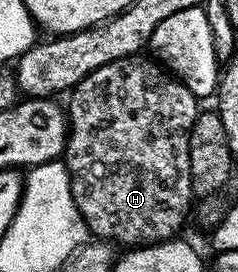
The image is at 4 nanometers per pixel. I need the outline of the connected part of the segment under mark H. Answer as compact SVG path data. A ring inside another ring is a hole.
M146 56L112 60L112 64L104 64L104 68L96 68L96 72L84 76L84 80L77 82L74 89L69 91L68 98L70 98L70 106L68 105L68 133L64 161L66 170L70 173L72 196L76 200L76 208L80 212L80 216L86 222L87 231L95 239L109 240L114 244L127 242L125 245L130 248L173 239L177 235L174 233L186 222L186 212L189 208L191 211L192 208L192 202L190 206L192 191L190 189L190 169L188 168L188 140L192 132L192 124L200 113L199 99L182 81L167 73L157 61L149 62Z

